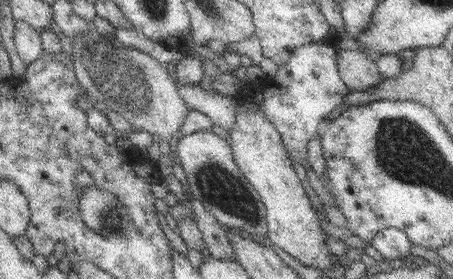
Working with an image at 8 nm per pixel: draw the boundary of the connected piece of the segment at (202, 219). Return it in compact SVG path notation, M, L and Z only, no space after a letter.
M192 199L192 206L194 220L200 228L204 245L210 251L210 255L213 258L234 260L236 254L227 234L227 227L221 225L198 199Z

